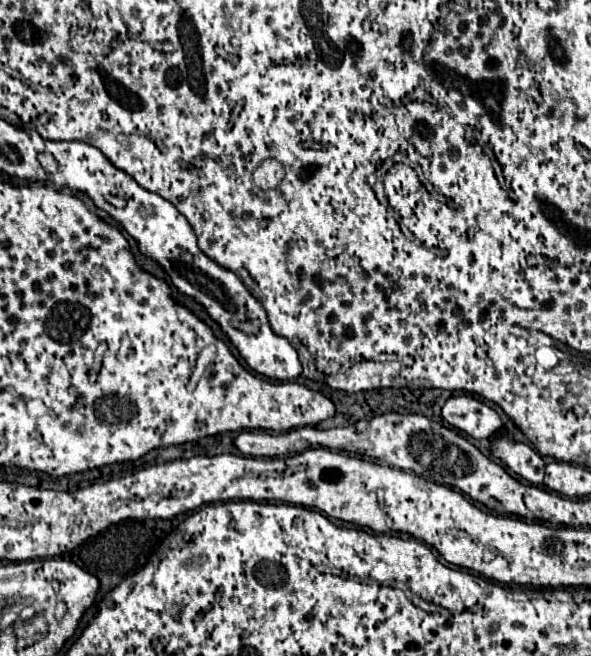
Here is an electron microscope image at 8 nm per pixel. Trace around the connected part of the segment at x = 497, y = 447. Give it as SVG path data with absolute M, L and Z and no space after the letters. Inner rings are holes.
M504 435L492 441L492 453L526 481L534 485L544 481L544 459L530 445L514 443L510 435Z

